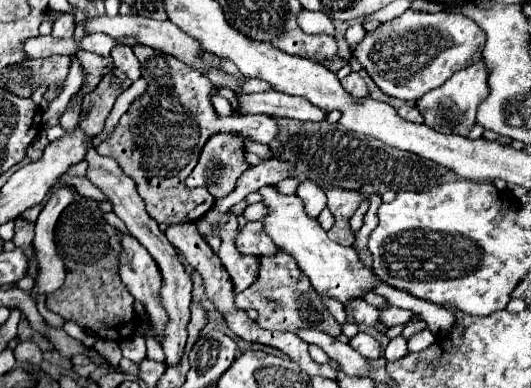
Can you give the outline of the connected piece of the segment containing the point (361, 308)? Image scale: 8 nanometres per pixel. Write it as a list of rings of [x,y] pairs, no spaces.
[[[356,300],[356,302],[348,304],[348,306],[346,306],[346,314],[348,314],[350,318],[354,318],[358,324],[366,324],[366,326],[370,326],[370,328],[376,328],[382,336],[384,336],[384,334],[388,332],[388,328],[390,328],[390,326],[380,326],[380,310],[374,308],[374,306],[370,306],[370,304],[366,304],[364,300]]]

